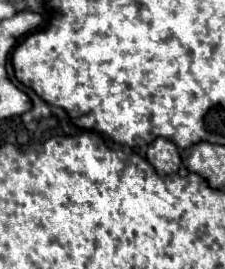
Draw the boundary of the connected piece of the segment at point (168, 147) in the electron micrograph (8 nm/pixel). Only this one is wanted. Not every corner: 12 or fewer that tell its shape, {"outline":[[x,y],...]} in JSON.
{"outline":[[156,138],[146,158],[158,174],[174,174],[182,166],[178,148]]}

